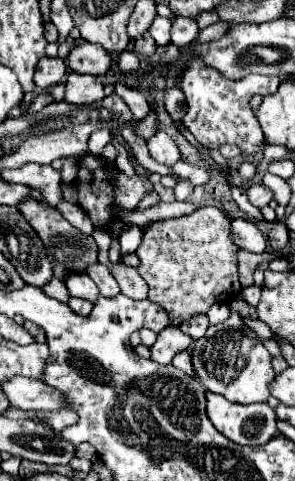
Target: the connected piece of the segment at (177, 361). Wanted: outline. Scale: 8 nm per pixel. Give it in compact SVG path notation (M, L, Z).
M185 349L185 351L181 351L181 353L175 355L175 359L173 359L173 367L177 367L177 369L185 371L187 375L195 377L195 375L193 375L193 363L191 363L191 359L193 359L193 357L191 357L191 351Z

